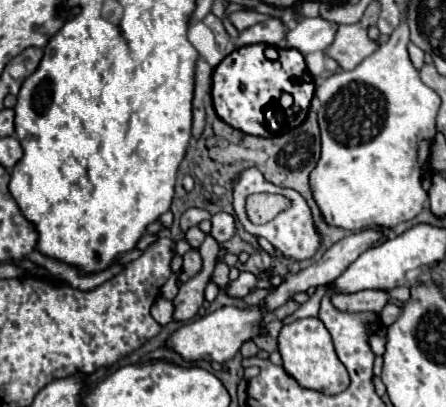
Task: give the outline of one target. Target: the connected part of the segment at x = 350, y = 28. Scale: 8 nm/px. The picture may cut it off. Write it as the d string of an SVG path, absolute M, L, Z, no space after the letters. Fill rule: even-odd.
M364 18L358 24L342 24L338 26L336 40L332 46L326 50L342 70L352 70L356 68L364 58L368 58L382 42L386 42L388 36L380 36L378 40L370 40L364 28Z

